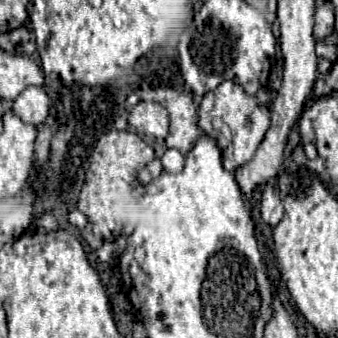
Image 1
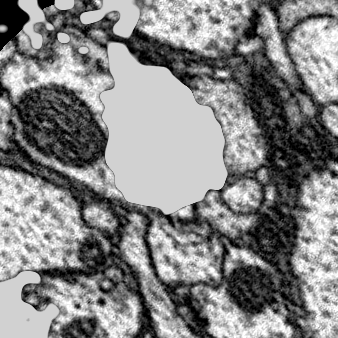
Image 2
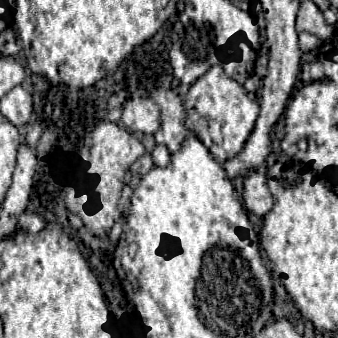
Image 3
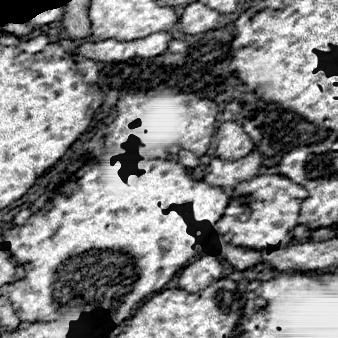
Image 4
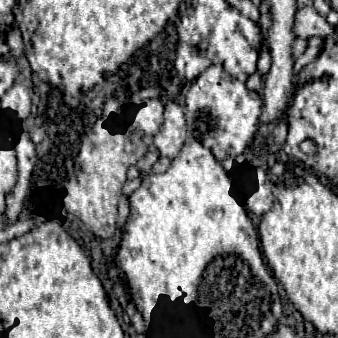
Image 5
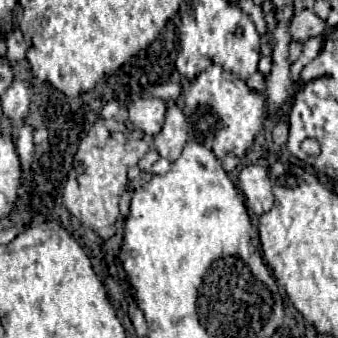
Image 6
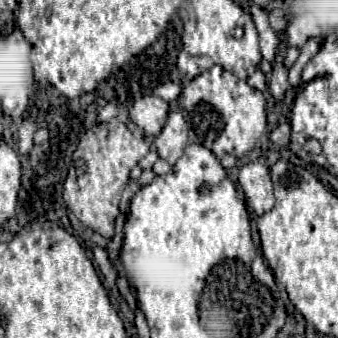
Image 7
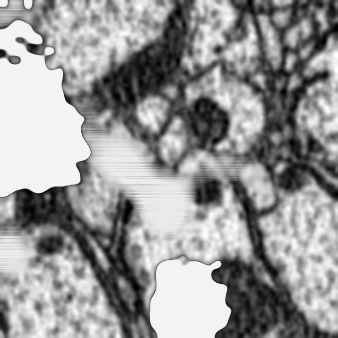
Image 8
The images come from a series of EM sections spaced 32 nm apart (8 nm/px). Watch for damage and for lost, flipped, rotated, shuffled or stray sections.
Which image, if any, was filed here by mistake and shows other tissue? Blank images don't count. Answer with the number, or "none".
none

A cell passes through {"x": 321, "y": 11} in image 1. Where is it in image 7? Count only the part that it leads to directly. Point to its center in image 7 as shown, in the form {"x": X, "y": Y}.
{"x": 301, "y": 28}

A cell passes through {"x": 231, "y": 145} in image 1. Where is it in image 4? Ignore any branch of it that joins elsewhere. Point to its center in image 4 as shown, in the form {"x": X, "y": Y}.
{"x": 263, "y": 211}

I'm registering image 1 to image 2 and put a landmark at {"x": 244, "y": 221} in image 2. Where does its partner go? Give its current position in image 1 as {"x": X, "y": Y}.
{"x": 170, "y": 101}

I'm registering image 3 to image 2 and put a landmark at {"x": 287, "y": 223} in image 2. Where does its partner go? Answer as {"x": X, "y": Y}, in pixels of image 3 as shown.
{"x": 126, "y": 65}

